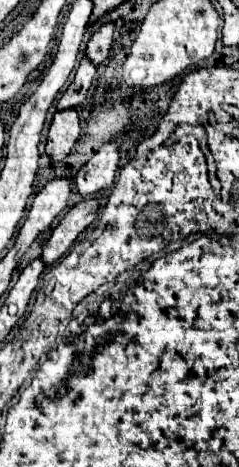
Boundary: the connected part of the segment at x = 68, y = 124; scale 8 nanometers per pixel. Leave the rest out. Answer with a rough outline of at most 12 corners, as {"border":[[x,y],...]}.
{"border":[[76,110],[56,112],[46,154],[60,162],[80,138]]}

